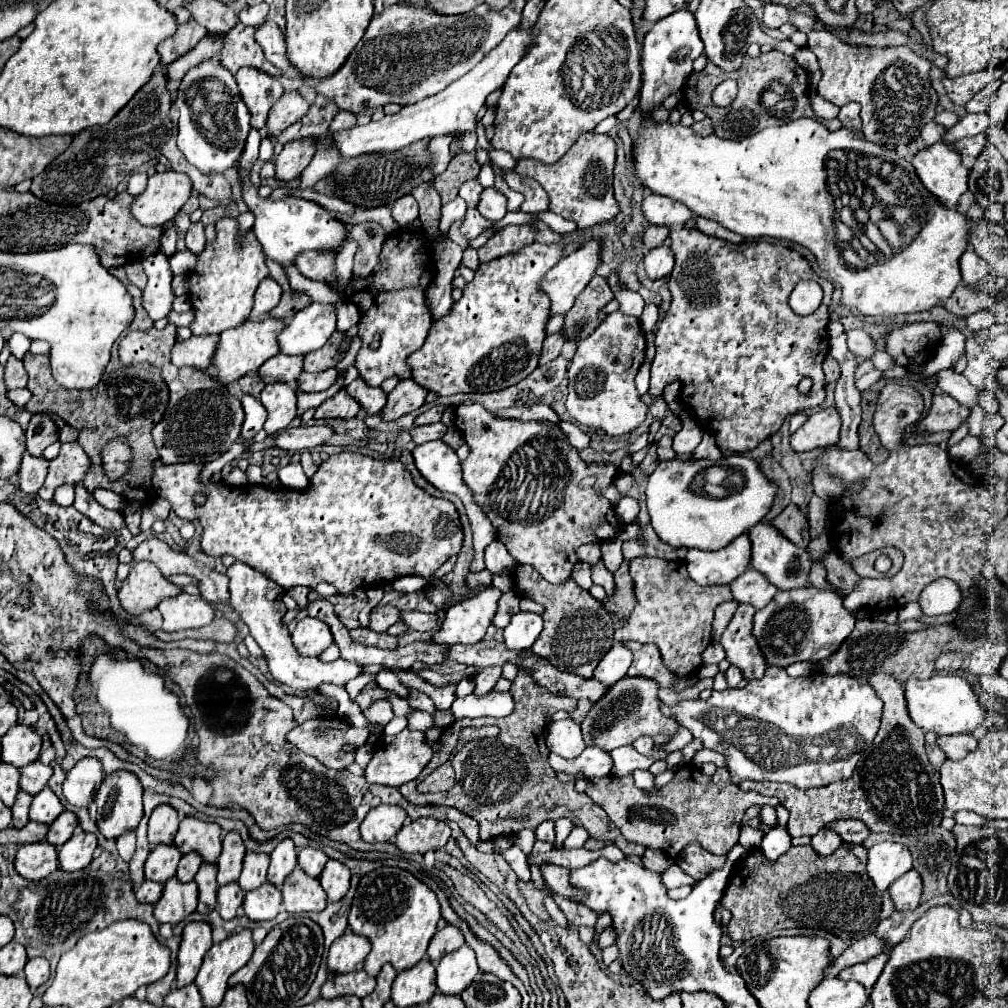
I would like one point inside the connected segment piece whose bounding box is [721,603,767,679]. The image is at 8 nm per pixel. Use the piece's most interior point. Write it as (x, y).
(740, 644)

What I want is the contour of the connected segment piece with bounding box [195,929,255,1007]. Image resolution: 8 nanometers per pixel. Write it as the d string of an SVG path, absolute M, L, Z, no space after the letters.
M249 929L233 933L221 943L213 943L195 979L205 1007L213 1007L223 1001L227 979L251 959L253 951L255 941Z

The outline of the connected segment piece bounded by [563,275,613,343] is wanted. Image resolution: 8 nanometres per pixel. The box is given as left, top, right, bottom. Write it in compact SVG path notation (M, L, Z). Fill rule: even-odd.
M595 275L591 283L581 291L575 299L575 307L569 309L565 317L565 335L571 341L581 341L589 331L593 331L599 323L599 309L613 299L613 291L607 285L605 277Z

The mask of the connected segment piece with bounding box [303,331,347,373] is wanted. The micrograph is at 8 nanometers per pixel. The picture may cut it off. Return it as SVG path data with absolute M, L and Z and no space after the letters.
M335 331L333 333L333 339L329 339L329 343L325 343L325 347L305 355L305 363L303 363L303 371L309 371L309 373L319 373L319 371L325 371L329 367L335 367L347 351L341 351L341 343L345 341L345 331Z

